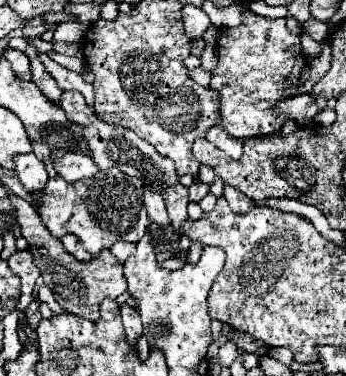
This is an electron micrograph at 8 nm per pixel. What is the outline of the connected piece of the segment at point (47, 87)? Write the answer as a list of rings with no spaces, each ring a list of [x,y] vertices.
[[[27,45],[25,49],[25,55],[29,57],[31,61],[31,75],[33,75],[33,83],[39,87],[39,91],[55,105],[61,103],[61,87],[55,83],[55,79],[45,71],[45,67],[41,65],[41,61],[37,59],[37,49],[33,45]]]

